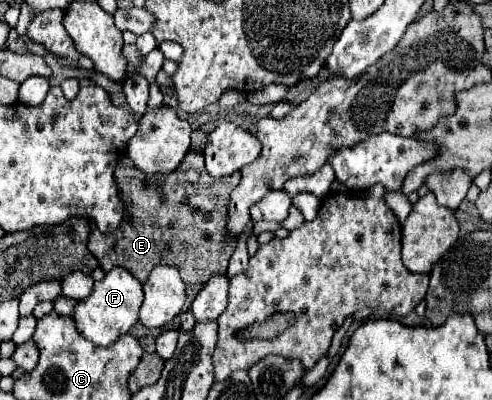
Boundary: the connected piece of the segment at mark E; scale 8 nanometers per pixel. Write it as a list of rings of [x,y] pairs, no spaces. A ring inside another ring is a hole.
[[[189,151],[181,165],[175,169],[175,173],[169,175],[145,175],[141,173],[129,157],[121,157],[115,167],[115,179],[121,189],[121,199],[125,203],[125,217],[117,233],[111,237],[105,237],[101,231],[97,231],[91,223],[91,237],[89,237],[89,251],[97,257],[101,269],[107,273],[113,267],[125,267],[129,269],[141,283],[149,279],[149,273],[157,265],[171,265],[177,267],[181,273],[181,279],[187,285],[205,283],[213,273],[227,271],[227,263],[231,259],[231,253],[235,251],[235,239],[227,231],[229,221],[229,197],[231,191],[239,185],[239,173],[233,173],[225,179],[213,179],[209,177],[203,155]]]

